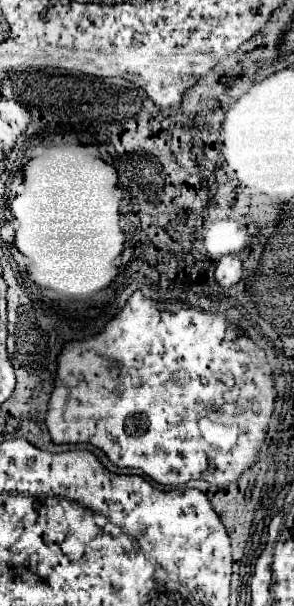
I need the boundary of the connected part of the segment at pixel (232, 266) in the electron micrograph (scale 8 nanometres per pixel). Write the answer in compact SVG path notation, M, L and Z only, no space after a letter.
M223 257L215 269L215 281L223 287L223 289L229 289L233 285L239 283L241 279L241 261L237 257Z

